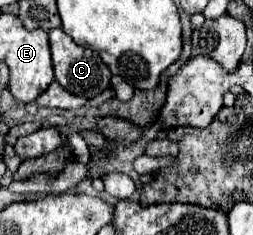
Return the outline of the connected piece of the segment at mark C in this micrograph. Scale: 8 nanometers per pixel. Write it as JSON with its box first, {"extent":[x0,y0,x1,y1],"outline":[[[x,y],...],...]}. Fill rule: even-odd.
{"extent":[50,29,110,97],"outline":[[[52,29],[50,33],[50,49],[52,49],[52,62],[54,67],[54,75],[56,81],[70,91],[72,95],[80,95],[80,97],[96,97],[100,95],[104,89],[110,87],[110,69],[102,63],[100,55],[92,49],[80,47],[76,45],[70,35],[66,35],[62,29]]]}

